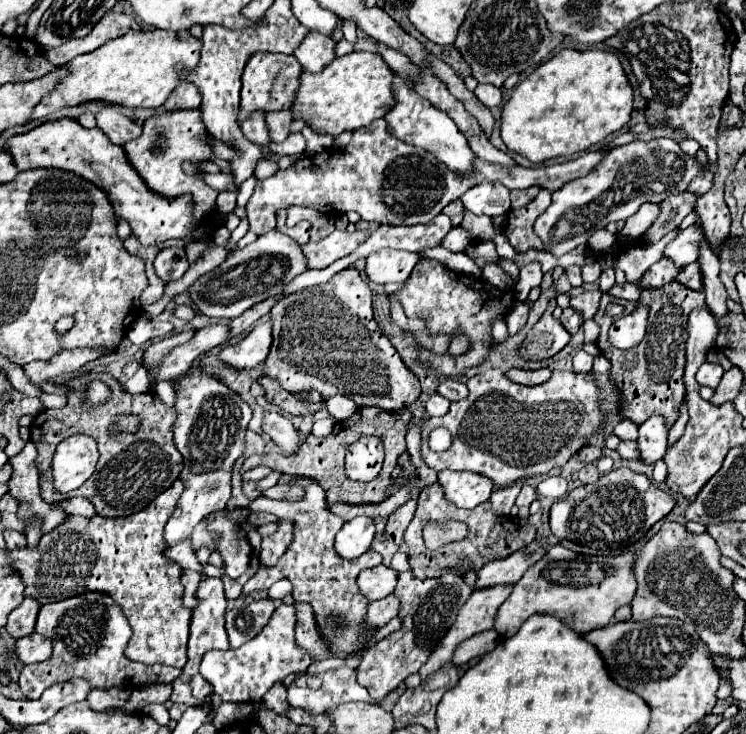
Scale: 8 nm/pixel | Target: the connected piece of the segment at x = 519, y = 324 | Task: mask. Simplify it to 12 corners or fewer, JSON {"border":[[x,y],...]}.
{"border":[[515,302],[507,314],[509,334],[527,324],[529,308]]}

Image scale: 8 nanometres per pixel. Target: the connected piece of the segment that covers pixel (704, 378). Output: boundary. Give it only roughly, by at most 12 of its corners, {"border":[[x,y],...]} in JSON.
{"border":[[705,362],[697,370],[701,386],[717,388],[721,364]]}

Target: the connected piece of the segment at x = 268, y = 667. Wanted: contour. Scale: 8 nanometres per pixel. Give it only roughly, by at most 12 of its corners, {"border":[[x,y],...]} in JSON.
{"border":[[281,604],[237,650],[209,650],[201,674],[221,702],[259,704],[311,656]]}

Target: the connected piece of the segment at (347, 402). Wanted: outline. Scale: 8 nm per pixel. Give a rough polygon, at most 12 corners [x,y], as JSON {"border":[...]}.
{"border":[[333,396],[327,402],[329,414],[337,420],[357,410],[347,396]]}

